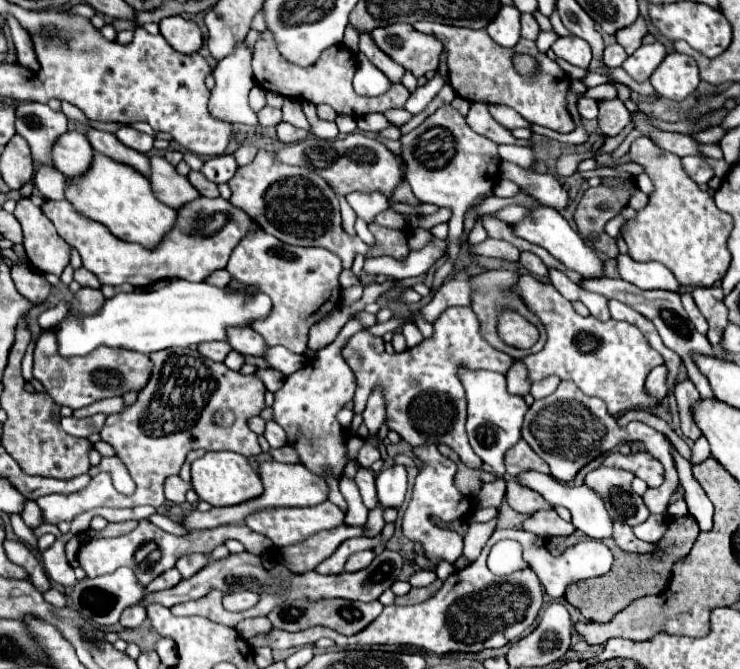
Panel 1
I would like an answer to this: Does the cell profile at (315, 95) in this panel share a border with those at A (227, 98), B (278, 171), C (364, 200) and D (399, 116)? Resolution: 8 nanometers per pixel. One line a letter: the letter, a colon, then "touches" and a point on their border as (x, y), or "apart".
A: touches (252, 68)
B: apart
C: apart
D: touches (393, 108)

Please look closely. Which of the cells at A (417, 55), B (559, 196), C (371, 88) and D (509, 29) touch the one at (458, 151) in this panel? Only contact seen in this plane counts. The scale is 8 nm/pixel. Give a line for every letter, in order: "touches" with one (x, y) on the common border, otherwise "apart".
A: apart
B: touches (500, 170)
C: apart
D: apart

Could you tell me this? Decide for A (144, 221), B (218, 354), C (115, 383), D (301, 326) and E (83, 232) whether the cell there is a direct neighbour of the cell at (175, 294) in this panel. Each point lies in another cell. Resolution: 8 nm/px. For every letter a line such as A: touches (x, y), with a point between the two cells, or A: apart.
A: apart
B: touches (211, 341)
C: touches (94, 351)
D: touches (269, 310)
E: touches (187, 280)

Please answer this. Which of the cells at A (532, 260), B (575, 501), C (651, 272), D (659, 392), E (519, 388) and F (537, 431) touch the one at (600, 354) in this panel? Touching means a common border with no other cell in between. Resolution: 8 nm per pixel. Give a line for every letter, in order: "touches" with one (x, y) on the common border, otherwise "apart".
A: touches (534, 275)
B: apart
C: apart
D: touches (644, 384)
E: touches (526, 371)
F: touches (590, 396)

